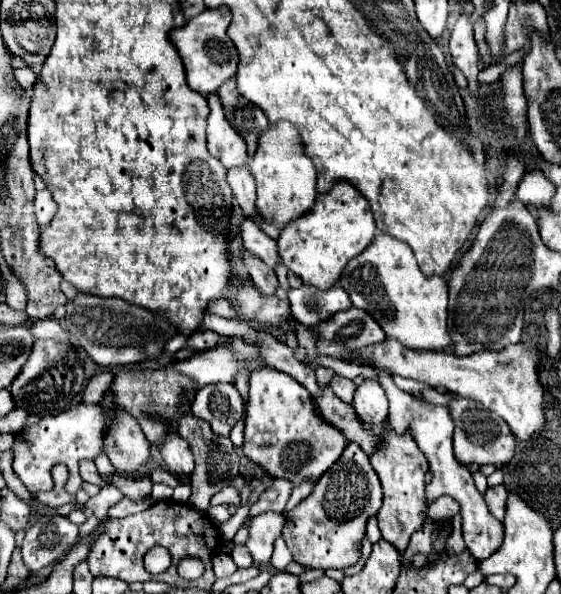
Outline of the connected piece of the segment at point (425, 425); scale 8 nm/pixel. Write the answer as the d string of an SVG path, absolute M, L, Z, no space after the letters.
M366 360L360 366L374 368L376 374L378 374L378 382L382 384L382 388L386 392L386 398L390 402L390 408L388 408L388 424L390 424L390 428L396 434L410 432L412 438L418 442L420 450L426 454L426 458L430 458L430 472L432 472L434 478L426 486L426 494L428 494L426 498L430 498L430 502L434 502L438 496L448 494L454 500L458 500L458 504L462 506L462 522L464 522L462 534L464 534L464 542L466 542L466 548L470 550L470 554L478 562L484 560L484 558L488 558L490 554L494 554L494 550L498 550L498 546L502 546L502 522L498 522L490 514L490 510L488 510L482 494L474 486L474 480L472 480L470 470L464 468L462 464L458 464L456 458L454 458L454 452L452 452L452 430L454 430L454 422L450 418L450 412L446 412L446 406L438 406L438 404L422 402L422 400L418 402L412 394L402 392L394 384L392 374L388 370L376 368L374 364L370 364Z

